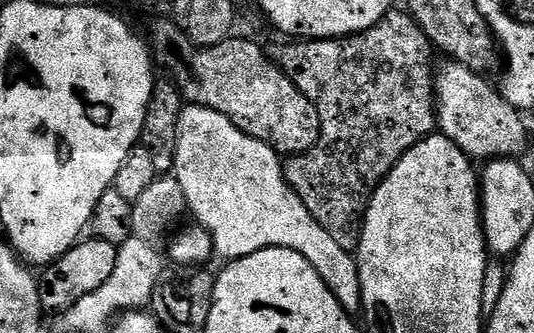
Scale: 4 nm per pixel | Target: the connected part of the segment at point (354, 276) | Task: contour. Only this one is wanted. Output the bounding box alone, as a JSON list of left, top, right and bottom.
[172,105,362,316]

